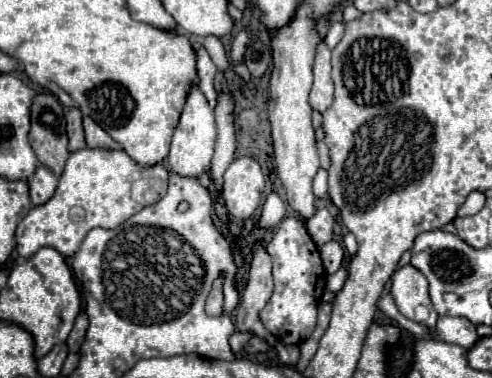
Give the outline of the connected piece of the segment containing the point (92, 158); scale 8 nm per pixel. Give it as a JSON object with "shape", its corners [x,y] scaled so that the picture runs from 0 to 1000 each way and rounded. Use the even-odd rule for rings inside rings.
{"shape":[[[171,389],[150,399],[130,442],[110,521],[89,542],[65,548],[61,563],[37,590],[37,675],[61,685],[81,653],[110,653],[134,680],[150,675],[183,606],[236,606],[272,563],[325,532],[337,516],[341,463],[346,452],[329,431],[289,442],[248,394]]]}

